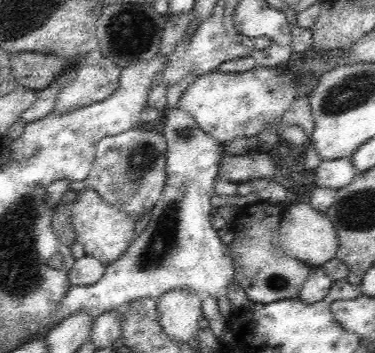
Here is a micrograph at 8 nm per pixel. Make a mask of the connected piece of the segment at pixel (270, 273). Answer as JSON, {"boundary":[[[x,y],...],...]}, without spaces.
{"boundary":[[[258,201],[242,208],[233,221],[234,238],[228,245],[234,261],[233,280],[253,302],[270,304],[283,298],[296,298],[308,276],[313,274],[314,268],[288,257],[279,247],[278,230],[285,207],[286,204]]]}

